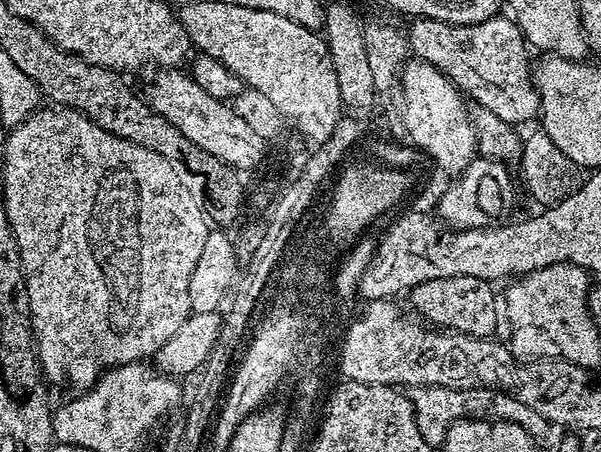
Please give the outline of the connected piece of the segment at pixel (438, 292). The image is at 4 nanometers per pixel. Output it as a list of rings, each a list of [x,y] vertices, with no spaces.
[[[471,274],[433,279],[420,283],[410,290],[409,297],[417,312],[430,324],[442,329],[467,332],[469,335],[490,338],[495,332],[497,321],[501,319],[499,299],[495,297],[492,282],[488,279],[473,277]]]

